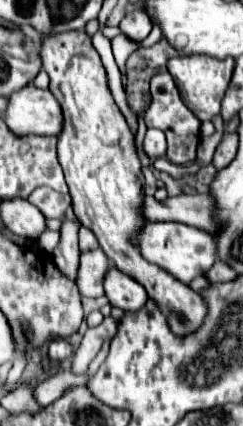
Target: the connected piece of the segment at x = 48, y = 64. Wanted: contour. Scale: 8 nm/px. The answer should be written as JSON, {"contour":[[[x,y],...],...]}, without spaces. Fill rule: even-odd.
{"contour":[[[68,31],[62,35],[42,35],[40,57],[44,71],[50,75],[50,91],[64,111],[64,129],[58,137],[58,159],[70,187],[72,209],[76,205],[76,219],[96,235],[102,251],[120,271],[144,285],[176,335],[196,331],[206,315],[206,305],[198,291],[192,291],[158,265],[146,261],[138,247],[128,241],[130,235],[138,233],[144,225],[140,215],[144,175],[134,137],[112,99],[98,51],[92,47],[86,31]]]}

